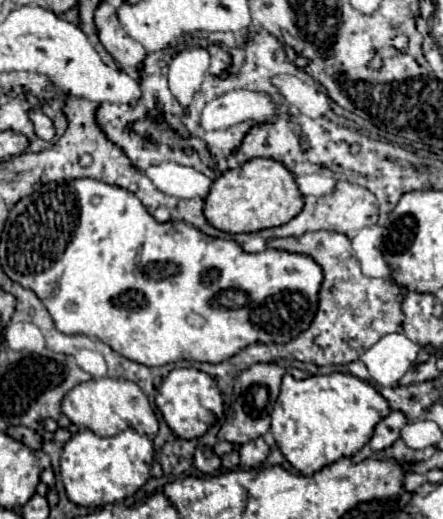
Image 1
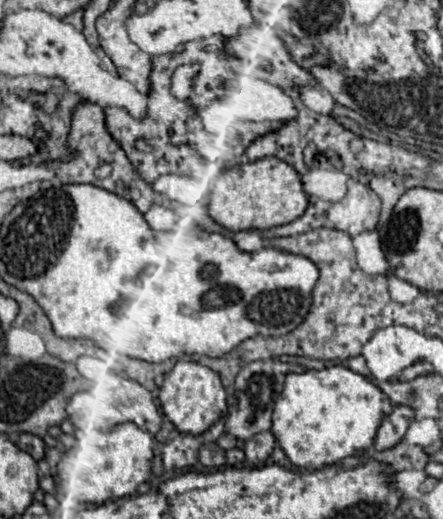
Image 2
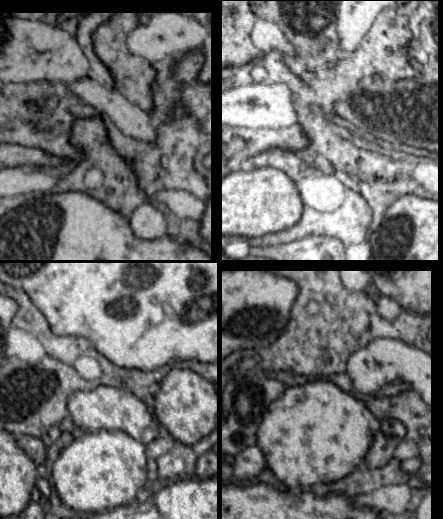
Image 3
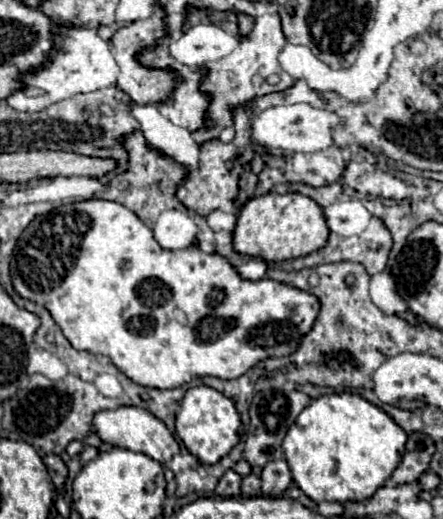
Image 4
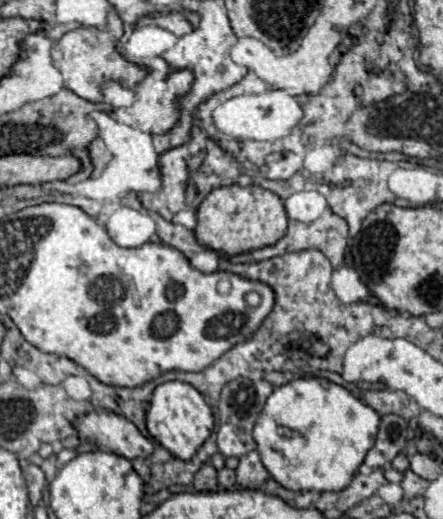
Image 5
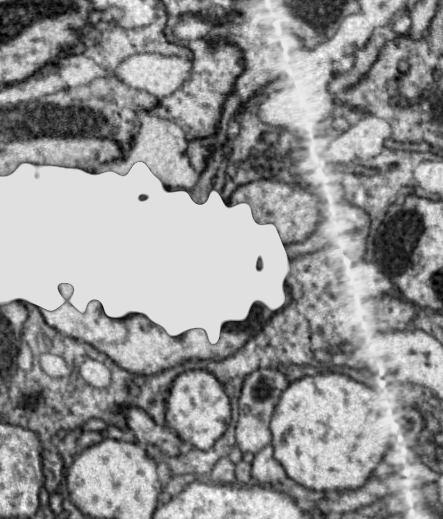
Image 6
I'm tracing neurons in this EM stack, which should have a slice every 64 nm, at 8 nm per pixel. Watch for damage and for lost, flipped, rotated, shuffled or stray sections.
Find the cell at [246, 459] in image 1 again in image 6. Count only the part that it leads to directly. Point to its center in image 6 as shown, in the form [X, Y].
[265, 469]

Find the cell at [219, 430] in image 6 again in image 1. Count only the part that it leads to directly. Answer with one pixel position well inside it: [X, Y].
[189, 400]

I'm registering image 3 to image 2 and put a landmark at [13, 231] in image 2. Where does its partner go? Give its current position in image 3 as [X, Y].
[4, 239]

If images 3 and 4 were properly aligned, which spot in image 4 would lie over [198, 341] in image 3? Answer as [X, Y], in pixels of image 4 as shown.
[218, 359]

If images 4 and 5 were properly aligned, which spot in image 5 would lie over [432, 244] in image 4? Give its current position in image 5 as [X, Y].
[390, 224]

